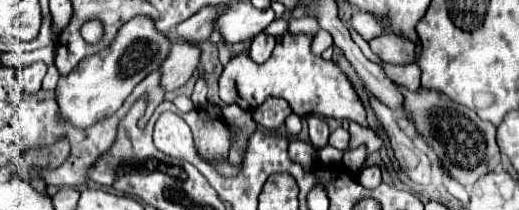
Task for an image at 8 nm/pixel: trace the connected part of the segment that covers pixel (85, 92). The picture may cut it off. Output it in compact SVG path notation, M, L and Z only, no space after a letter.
M133 17L119 29L115 43L97 55L85 57L69 75L61 75L55 89L59 117L77 129L87 129L97 121L111 117L123 105L133 87L151 71L157 71L159 63L163 63L169 53L167 37L153 27L151 19Z

